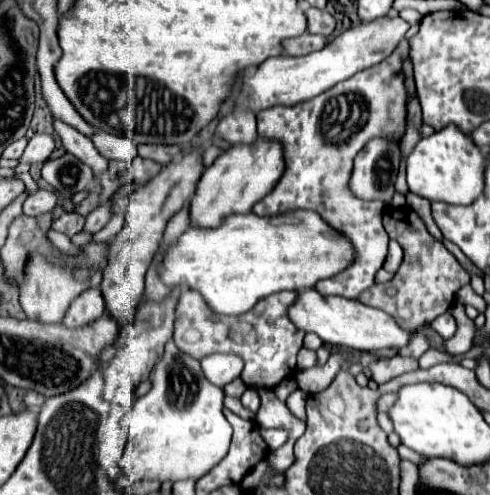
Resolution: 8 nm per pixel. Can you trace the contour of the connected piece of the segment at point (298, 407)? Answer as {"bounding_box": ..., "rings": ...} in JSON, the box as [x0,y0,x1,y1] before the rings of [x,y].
{"bounding_box":[287,389,307,420],"rings":[[[295,389],[289,397],[287,397],[287,407],[291,409],[291,413],[293,415],[297,415],[299,419],[306,420],[306,401],[307,401],[307,393],[305,391],[301,391],[301,389]]]}

